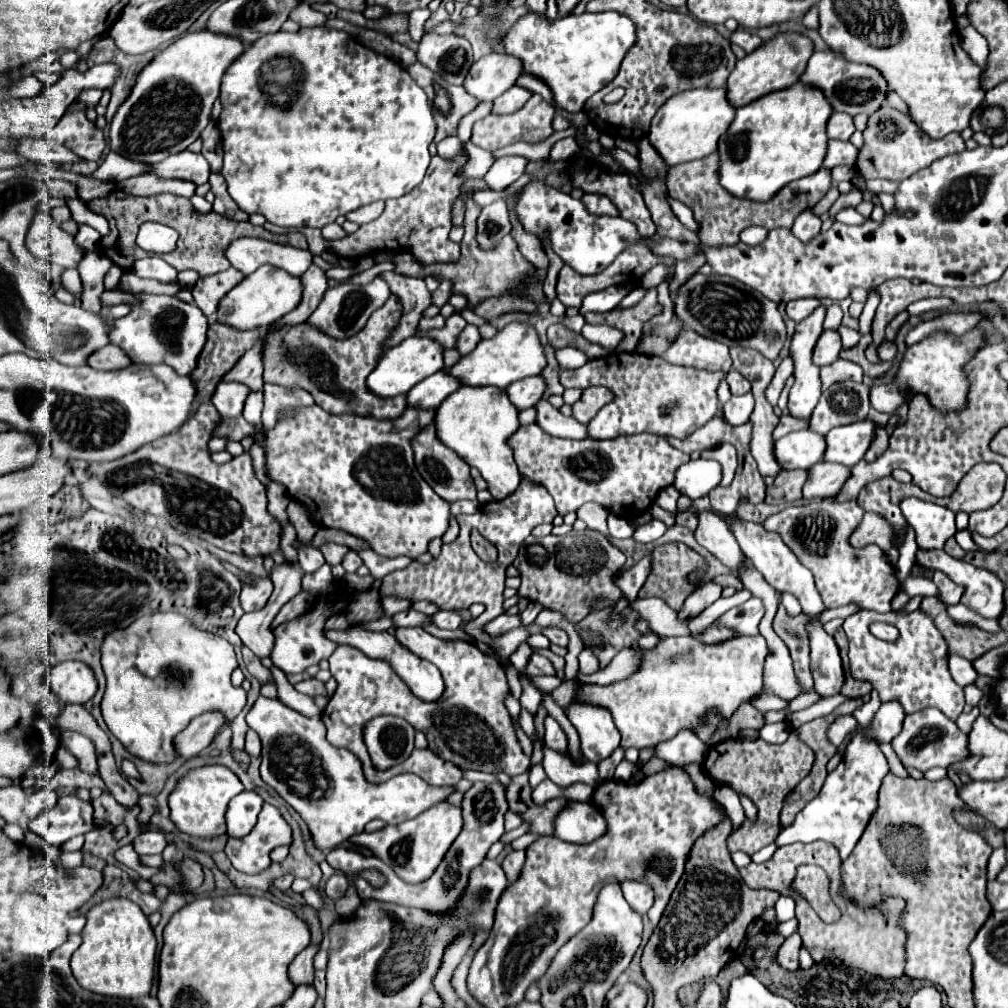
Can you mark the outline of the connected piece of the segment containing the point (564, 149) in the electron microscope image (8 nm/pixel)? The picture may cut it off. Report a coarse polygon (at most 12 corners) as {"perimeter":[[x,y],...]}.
{"perimeter":[[573,137],[556,142],[550,161],[572,157],[580,150]]}

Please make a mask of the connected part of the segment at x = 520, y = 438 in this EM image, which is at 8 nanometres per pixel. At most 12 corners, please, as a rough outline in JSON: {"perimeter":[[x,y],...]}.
{"perimeter":[[653,434],[509,446],[565,516],[585,502],[633,518],[689,454]]}

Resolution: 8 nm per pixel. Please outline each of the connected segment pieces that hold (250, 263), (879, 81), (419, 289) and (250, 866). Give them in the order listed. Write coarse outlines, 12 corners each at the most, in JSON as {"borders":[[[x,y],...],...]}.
{"borders":[[[237,238],[225,256],[245,276],[263,264],[301,276],[309,250]],[[815,52],[801,76],[837,112],[869,116],[887,102],[877,68]],[[383,272],[403,304],[403,321],[385,342],[387,350],[419,332],[431,306],[425,282],[399,272]],[[265,804],[245,838],[229,838],[233,868],[259,874],[293,832],[281,812]]]}

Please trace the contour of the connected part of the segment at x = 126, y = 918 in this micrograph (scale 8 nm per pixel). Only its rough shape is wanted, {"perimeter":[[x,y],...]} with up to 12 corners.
{"perimeter":[[131,900],[89,910],[71,958],[81,988],[141,998],[157,940]]}

